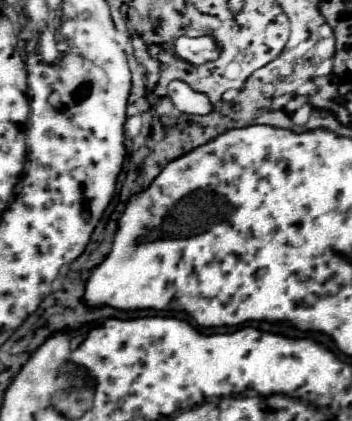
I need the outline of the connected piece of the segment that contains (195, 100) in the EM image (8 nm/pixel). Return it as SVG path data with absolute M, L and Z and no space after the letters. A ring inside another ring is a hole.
M173 80L168 85L168 95L172 99L172 103L186 113L198 113L198 115L206 115L212 111L212 105L208 101L206 95L196 93L184 82Z

